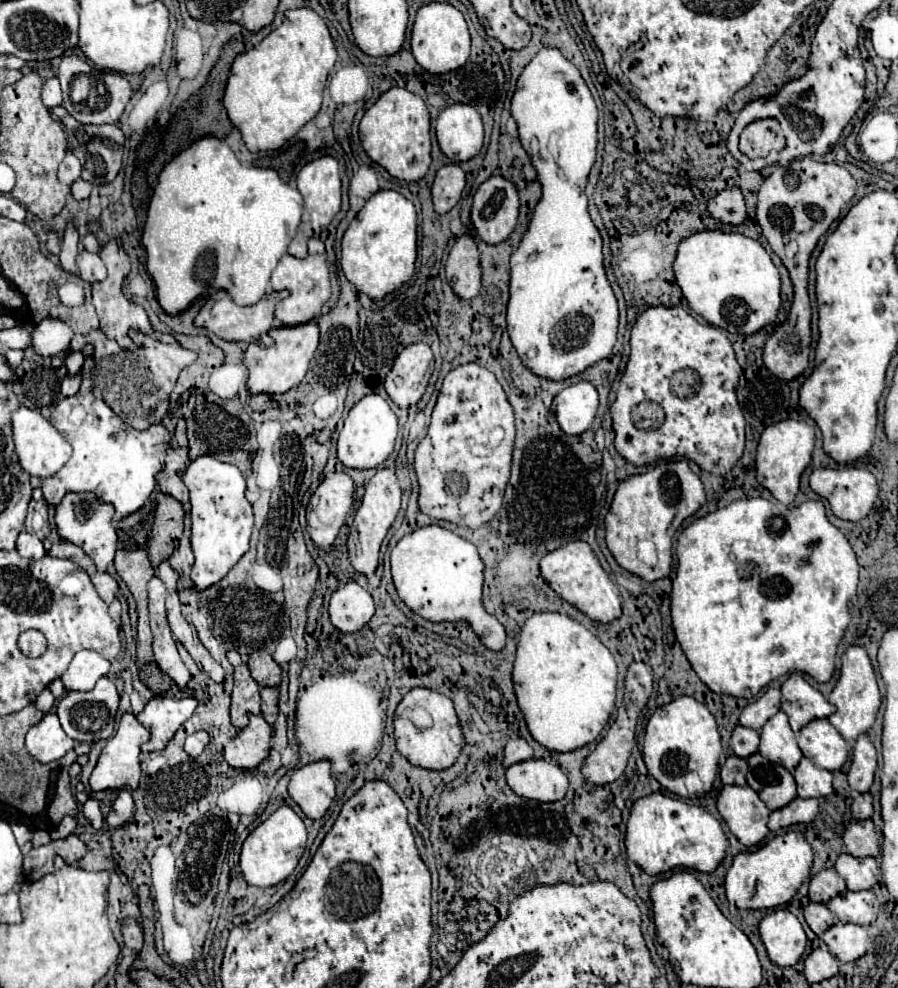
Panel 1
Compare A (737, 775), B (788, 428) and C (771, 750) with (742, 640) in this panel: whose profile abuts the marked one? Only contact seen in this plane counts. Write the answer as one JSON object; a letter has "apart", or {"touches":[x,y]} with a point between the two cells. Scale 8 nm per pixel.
{"A":"apart","B":{"touches":[786,505]},"C":"apart"}

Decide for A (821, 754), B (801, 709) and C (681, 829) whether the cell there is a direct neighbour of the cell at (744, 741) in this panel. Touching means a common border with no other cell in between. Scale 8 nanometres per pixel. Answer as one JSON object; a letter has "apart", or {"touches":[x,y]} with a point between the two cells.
{"A":"apart","B":"apart","C":"apart"}

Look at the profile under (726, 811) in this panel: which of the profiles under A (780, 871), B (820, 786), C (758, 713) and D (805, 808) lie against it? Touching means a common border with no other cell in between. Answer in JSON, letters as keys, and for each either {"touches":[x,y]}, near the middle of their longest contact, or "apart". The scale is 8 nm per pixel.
{"A":{"touches":[760,844]},"B":"apart","C":"apart","D":{"touches":[767,823]}}

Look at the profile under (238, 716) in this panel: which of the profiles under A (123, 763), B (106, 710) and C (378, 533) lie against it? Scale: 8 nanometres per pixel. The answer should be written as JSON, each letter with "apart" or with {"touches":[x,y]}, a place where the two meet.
{"A":"apart","B":"apart","C":"apart"}

